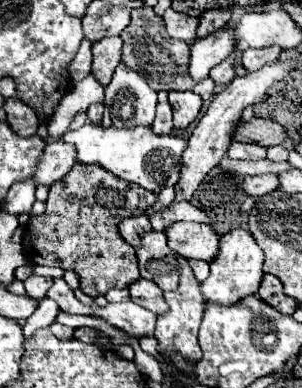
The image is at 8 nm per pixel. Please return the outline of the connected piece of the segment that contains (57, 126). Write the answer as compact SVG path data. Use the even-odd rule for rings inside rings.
M90 73L82 81L74 83L62 97L60 105L56 107L56 111L48 123L48 131L50 131L48 141L58 139L66 131L66 127L70 125L74 115L78 111L86 111L92 103L104 103L104 85L100 85L94 79L94 75Z

